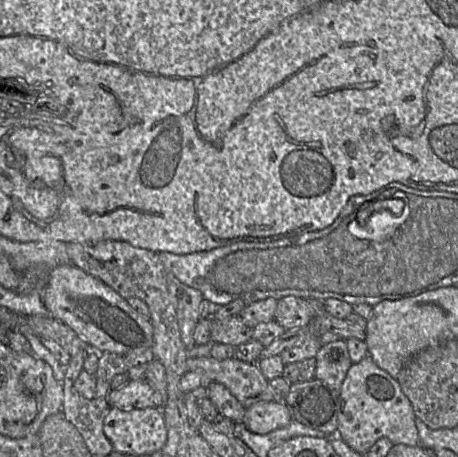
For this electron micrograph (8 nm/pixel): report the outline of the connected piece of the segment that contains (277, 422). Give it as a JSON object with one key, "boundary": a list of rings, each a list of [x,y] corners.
{"boundary":[[[275,399],[260,401],[247,408],[243,424],[248,431],[264,435],[285,427],[291,420],[286,404]]]}

